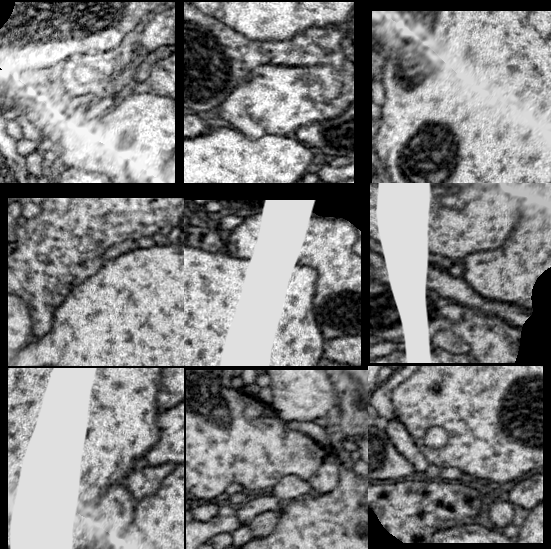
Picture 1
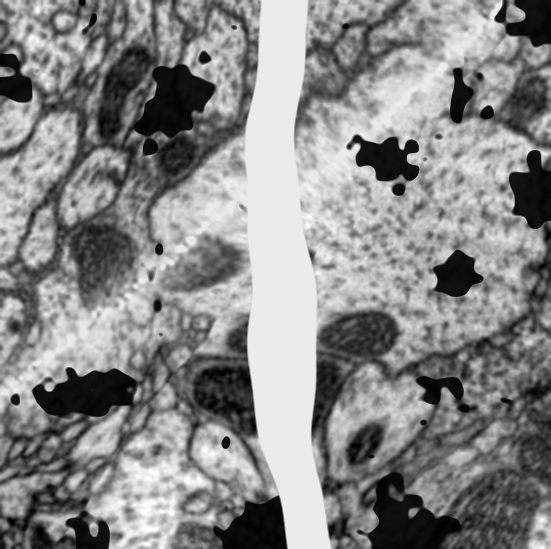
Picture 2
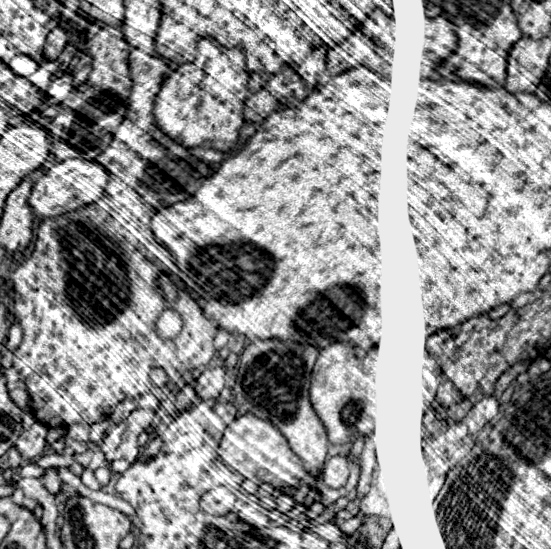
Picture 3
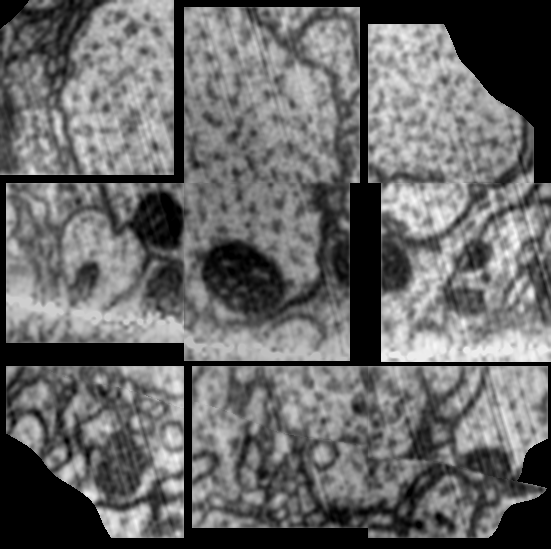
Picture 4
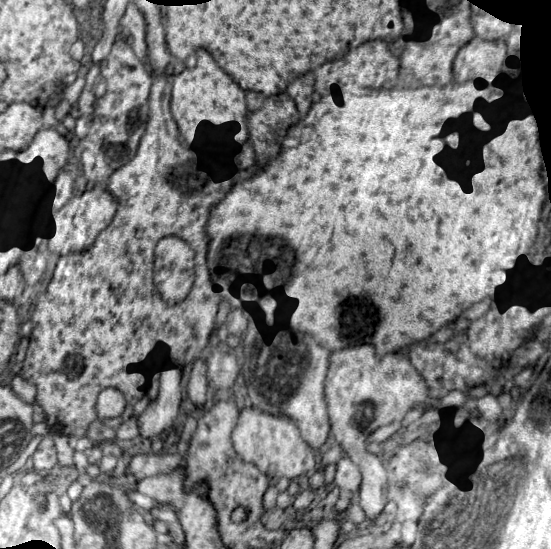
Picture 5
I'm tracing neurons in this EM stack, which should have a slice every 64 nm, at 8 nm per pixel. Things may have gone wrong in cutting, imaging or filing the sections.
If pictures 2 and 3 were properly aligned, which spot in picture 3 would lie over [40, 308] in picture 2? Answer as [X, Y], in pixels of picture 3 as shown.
[17, 311]

